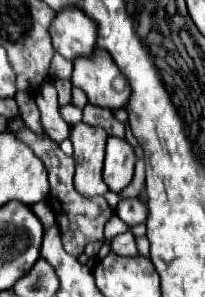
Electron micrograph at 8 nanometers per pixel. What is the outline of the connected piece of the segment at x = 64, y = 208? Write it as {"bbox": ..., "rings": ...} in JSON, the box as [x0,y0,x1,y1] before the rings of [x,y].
{"bbox":[16,126,114,256],"rings":[[[22,126],[16,132],[16,138],[22,140],[24,144],[28,144],[34,154],[44,162],[48,176],[50,176],[50,194],[48,194],[48,204],[56,216],[56,224],[62,236],[62,246],[72,254],[72,256],[80,256],[84,252],[84,246],[88,242],[96,242],[96,240],[104,240],[104,224],[110,220],[110,216],[114,214],[114,210],[108,206],[108,202],[98,202],[100,198],[96,198],[96,202],[92,198],[82,196],[80,192],[76,192],[74,184],[72,184],[72,176],[74,176],[74,158],[66,156],[60,146],[50,140],[50,136],[46,134],[34,134],[28,126]]]}

